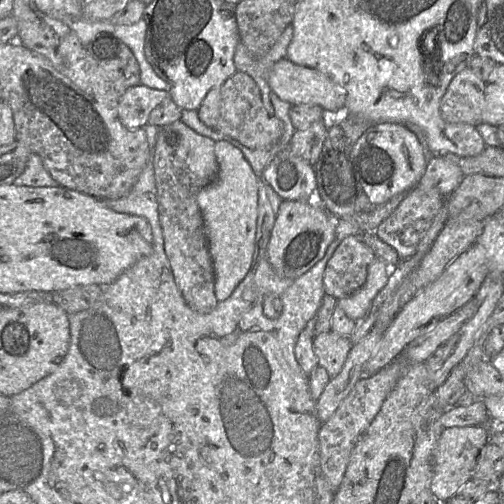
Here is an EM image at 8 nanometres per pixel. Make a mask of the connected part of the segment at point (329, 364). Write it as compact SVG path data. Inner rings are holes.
M330 330L314 337L313 347L318 365L325 368L329 376L333 378L342 370L352 343L349 337Z

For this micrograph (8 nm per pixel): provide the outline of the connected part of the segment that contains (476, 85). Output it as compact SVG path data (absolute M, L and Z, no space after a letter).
M469 66L462 68L451 81L440 102L441 116L451 124L470 124L477 126L481 120L485 102L485 82L481 80Z

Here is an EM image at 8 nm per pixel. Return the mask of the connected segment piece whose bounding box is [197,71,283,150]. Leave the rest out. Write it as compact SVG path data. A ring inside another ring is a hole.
M236 71L224 83L209 90L197 113L206 126L234 138L251 150L269 148L283 133L282 122L266 112L256 82L250 75L240 71Z

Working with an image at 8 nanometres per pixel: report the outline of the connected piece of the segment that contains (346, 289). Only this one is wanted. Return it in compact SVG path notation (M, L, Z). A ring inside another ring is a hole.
M357 234L344 237L325 267L323 285L326 294L341 299L357 292L365 284L369 266L375 258L372 249Z

